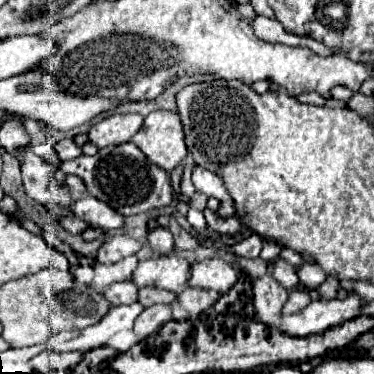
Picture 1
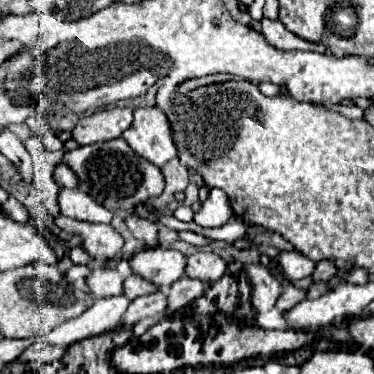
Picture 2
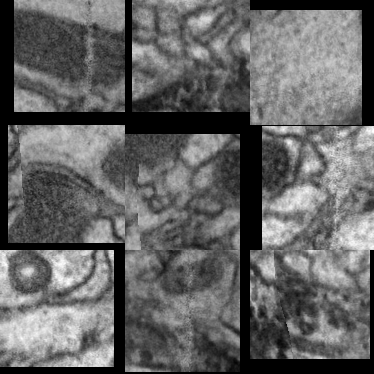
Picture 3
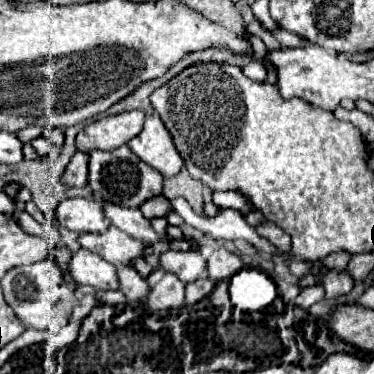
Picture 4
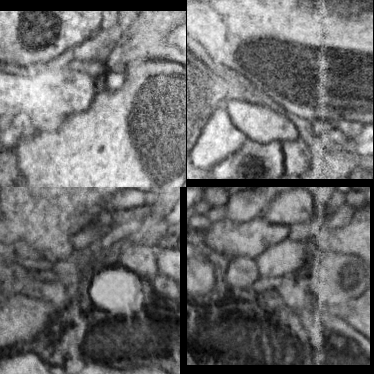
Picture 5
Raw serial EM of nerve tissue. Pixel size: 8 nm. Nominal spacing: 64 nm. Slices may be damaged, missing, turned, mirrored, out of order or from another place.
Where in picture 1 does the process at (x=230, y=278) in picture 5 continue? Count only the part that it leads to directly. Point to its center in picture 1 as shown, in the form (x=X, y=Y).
(x=148, y=296)

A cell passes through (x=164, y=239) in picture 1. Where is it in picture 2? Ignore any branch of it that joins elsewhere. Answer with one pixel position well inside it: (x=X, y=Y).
(x=145, y=231)

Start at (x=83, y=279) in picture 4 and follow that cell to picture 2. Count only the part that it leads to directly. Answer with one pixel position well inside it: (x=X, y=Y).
(x=105, y=284)

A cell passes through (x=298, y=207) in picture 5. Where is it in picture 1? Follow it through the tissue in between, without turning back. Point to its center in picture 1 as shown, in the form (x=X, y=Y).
(x=88, y=209)

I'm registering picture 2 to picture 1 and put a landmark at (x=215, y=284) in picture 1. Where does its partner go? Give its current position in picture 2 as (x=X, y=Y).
(x=205, y=279)

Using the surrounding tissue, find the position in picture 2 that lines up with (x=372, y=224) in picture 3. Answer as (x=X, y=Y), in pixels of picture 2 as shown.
(x=3, y=233)

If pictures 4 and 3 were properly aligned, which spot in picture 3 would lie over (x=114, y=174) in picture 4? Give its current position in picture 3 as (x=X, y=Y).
(x=271, y=160)

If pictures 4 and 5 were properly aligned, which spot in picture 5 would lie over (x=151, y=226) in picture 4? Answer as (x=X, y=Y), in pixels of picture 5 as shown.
(x=217, y=217)

